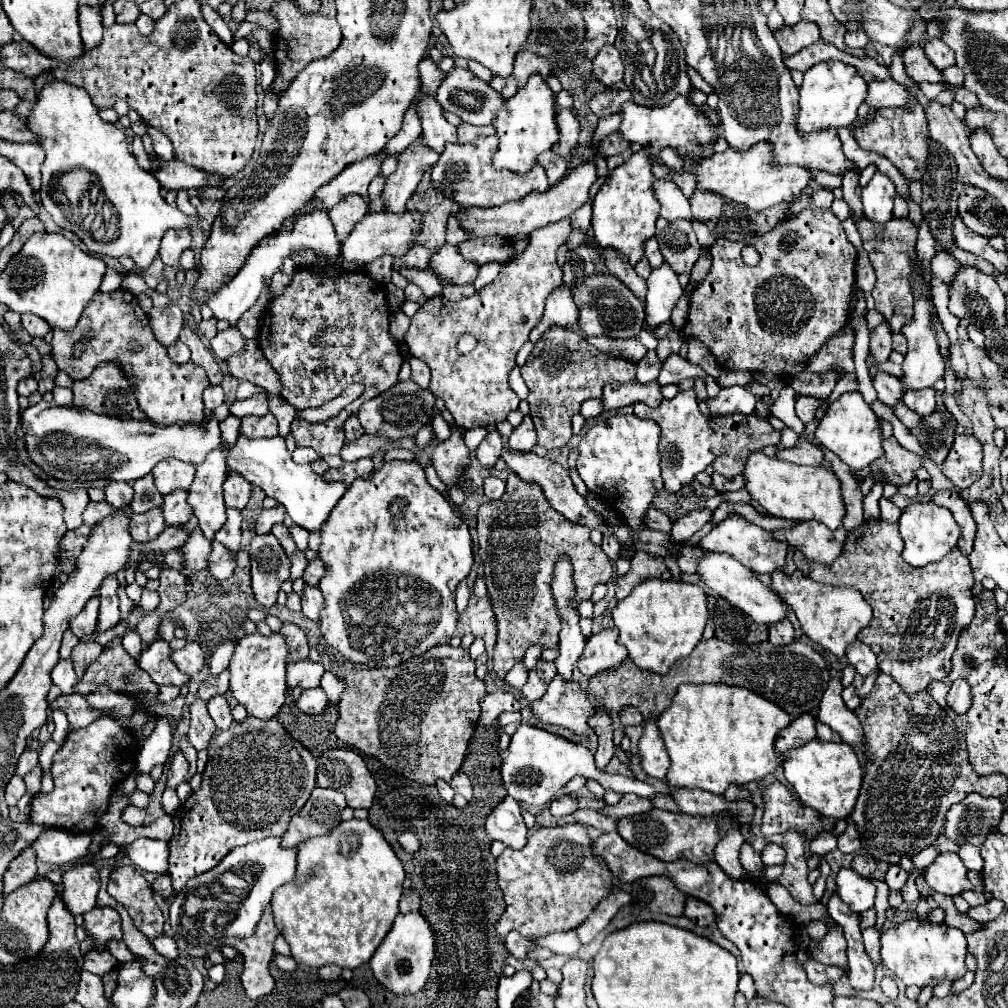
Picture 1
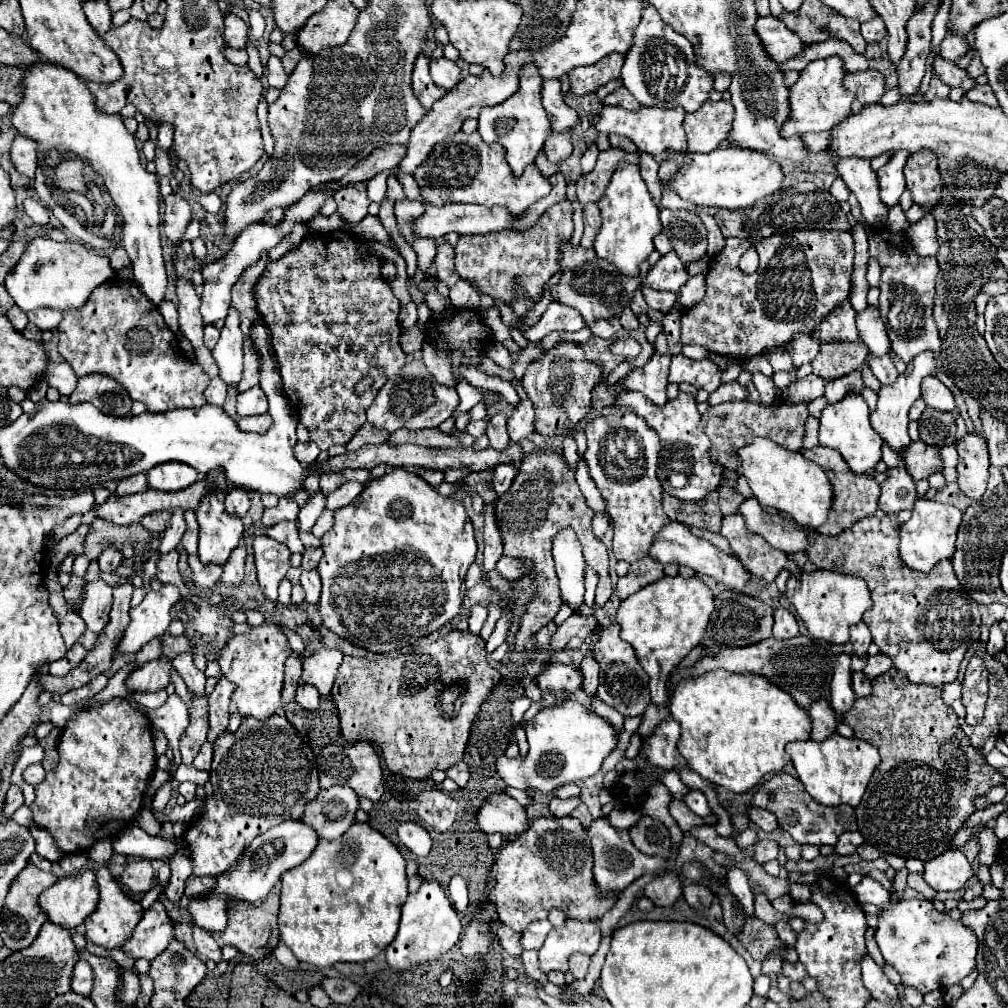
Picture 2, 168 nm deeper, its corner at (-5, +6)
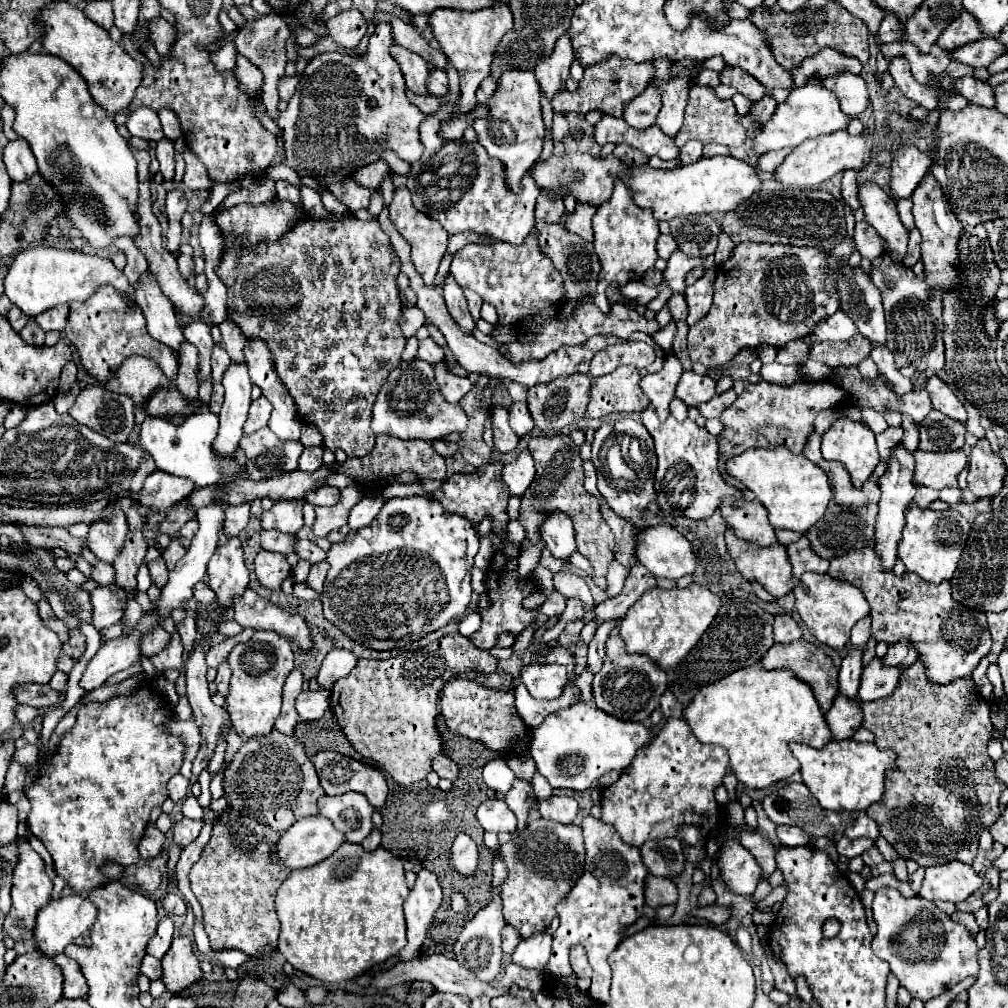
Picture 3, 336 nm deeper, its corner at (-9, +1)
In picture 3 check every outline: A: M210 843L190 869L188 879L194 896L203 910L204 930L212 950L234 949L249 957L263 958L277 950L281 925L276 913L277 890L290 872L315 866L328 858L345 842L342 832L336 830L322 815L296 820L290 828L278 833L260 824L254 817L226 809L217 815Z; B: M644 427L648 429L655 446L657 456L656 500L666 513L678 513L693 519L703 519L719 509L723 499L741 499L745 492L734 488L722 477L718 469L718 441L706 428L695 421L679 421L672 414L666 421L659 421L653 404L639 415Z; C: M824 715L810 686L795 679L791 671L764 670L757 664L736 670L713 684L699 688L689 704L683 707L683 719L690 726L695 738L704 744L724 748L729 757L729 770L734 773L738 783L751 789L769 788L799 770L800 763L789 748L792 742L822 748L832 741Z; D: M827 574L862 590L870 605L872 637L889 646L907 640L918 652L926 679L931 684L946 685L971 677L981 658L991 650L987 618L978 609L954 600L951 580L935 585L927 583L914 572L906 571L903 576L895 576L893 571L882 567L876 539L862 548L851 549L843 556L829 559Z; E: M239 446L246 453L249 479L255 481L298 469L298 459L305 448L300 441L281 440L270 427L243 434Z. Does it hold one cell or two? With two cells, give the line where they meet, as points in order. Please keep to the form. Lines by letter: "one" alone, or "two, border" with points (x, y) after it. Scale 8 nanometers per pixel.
A: two, border (281, 833), (268, 859), (274, 863), (279, 862), (290, 871)
B: one
C: one
D: one
E: one

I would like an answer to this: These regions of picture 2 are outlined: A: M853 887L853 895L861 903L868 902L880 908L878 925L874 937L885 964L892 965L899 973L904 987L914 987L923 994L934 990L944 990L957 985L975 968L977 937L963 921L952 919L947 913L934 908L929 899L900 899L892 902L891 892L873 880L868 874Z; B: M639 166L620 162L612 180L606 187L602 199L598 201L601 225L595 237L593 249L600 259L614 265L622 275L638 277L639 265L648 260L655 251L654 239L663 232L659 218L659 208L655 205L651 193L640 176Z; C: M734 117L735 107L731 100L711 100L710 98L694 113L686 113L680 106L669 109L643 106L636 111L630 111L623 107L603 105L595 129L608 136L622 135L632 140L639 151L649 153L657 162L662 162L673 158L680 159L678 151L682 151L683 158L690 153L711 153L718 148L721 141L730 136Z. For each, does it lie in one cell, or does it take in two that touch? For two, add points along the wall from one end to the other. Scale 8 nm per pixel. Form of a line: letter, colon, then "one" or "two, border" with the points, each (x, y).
A: one
B: one
C: two, border (687, 113), (682, 120), (682, 127), (686, 137), (686, 153)

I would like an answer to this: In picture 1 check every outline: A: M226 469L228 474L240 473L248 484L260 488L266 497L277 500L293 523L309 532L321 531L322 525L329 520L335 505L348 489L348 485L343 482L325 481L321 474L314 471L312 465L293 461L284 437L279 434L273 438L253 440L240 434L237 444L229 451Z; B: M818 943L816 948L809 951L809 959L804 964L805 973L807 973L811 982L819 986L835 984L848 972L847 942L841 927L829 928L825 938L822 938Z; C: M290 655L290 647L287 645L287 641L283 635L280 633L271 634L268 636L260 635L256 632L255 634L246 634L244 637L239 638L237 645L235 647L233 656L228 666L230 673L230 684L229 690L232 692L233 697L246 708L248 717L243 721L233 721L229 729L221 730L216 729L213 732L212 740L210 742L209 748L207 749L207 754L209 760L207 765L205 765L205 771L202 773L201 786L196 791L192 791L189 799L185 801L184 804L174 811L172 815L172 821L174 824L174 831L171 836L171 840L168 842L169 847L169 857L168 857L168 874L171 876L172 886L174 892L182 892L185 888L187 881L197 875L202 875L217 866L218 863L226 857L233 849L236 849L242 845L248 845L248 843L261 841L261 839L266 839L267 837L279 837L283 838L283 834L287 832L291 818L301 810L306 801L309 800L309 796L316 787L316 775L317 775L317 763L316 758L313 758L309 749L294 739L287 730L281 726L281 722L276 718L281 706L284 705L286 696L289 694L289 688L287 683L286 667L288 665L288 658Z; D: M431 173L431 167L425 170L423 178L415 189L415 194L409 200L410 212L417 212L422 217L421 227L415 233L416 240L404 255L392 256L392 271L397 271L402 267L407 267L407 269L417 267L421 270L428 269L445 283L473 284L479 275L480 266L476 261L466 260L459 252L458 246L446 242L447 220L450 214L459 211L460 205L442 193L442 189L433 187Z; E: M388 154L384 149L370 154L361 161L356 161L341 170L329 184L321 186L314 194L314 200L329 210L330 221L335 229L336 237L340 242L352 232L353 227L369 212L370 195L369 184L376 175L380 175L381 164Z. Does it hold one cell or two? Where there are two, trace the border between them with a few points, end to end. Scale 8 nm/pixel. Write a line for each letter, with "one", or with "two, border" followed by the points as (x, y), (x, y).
A: one
B: two, border (809, 956), (825, 964), (840, 966), (846, 972)
C: two, border (248, 716), (251, 715), (259, 719), (275, 717)
D: two, border (446, 242), (429, 258), (428, 268)
E: two, border (368, 207), (360, 196), (349, 193), (344, 195), (330, 210)

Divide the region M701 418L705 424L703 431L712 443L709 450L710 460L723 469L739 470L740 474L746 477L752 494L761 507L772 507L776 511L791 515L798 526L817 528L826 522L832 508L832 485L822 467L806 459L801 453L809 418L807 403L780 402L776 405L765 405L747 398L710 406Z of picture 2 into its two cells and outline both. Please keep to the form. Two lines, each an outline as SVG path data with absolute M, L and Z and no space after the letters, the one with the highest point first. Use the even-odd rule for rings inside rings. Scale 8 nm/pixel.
M747 398L710 406L701 418L705 424L703 431L712 443L709 450L710 460L723 469L740 471L741 461L737 451L750 444L754 438L765 437L789 451L801 452L809 412L807 403L780 402L776 405L765 405Z
M765 437L754 438L750 444L737 451L741 461L740 474L746 477L753 496L758 499L763 508L772 507L776 511L792 516L793 522L798 526L820 527L826 522L832 508L832 485L822 467L814 464L802 455L801 452L789 451Z

